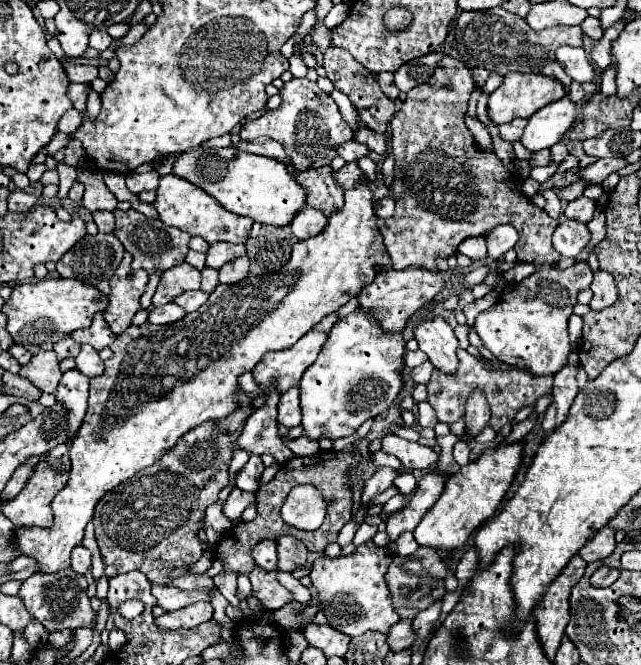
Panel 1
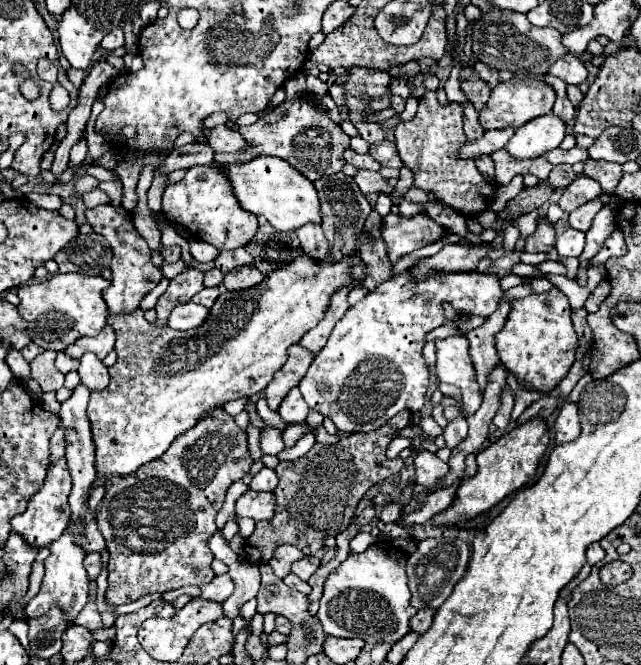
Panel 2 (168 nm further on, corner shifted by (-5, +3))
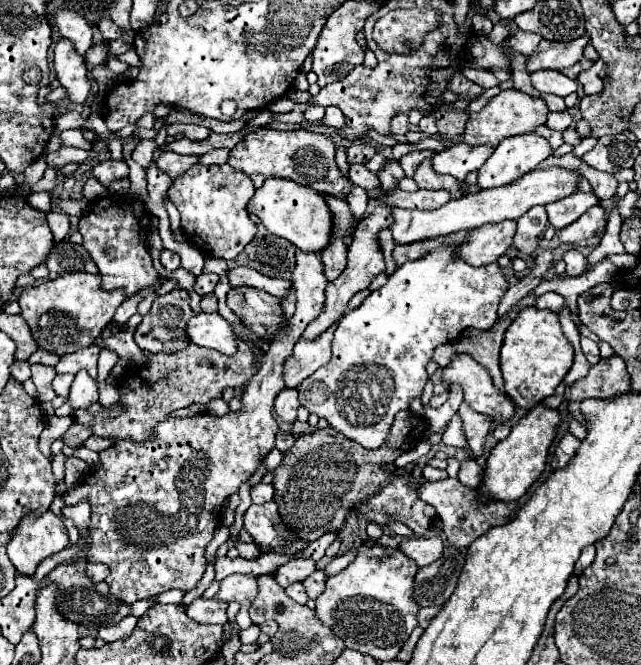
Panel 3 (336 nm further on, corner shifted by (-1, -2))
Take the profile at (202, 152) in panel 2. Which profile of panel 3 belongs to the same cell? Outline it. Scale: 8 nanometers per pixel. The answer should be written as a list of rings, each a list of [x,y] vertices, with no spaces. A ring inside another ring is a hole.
[[[226,148],[212,150],[212,152],[204,154],[204,156],[200,156],[200,164],[206,164],[206,166],[210,166],[210,164],[224,164],[228,160],[228,156],[230,156],[230,150],[226,150]]]

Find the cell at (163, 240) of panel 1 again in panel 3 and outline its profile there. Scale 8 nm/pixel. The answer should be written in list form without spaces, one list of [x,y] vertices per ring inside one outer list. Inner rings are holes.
[[[164,250],[162,252],[162,266],[166,270],[176,270],[180,266],[180,256],[176,252],[170,252],[170,250]]]

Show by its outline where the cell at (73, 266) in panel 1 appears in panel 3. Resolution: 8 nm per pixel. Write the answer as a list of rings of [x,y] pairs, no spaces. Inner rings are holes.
[[[60,242],[48,254],[46,266],[50,270],[50,278],[54,280],[54,278],[58,278],[62,274],[84,270],[84,262],[88,262],[88,260],[90,260],[90,256],[84,250],[84,246],[72,244],[72,242]]]

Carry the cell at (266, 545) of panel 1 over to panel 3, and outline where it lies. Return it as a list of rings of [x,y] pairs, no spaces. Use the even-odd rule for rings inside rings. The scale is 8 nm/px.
[[[292,558],[286,564],[282,564],[276,572],[276,582],[286,588],[294,582],[306,580],[316,570],[316,562],[310,558]]]

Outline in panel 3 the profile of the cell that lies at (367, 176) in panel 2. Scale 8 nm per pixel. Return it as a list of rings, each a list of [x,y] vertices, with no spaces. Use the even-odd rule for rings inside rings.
[[[394,190],[392,194],[382,194],[384,204],[398,206],[398,208],[418,208],[418,210],[436,210],[452,200],[448,190],[418,190],[418,192],[404,192]]]

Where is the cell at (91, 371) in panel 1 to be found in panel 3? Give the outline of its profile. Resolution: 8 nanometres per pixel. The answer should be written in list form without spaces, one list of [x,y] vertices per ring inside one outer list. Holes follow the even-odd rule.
[[[80,372],[76,374],[72,386],[70,386],[70,394],[68,394],[68,402],[74,410],[78,408],[88,408],[90,404],[98,402],[98,388],[96,388],[96,380],[88,378],[88,372]]]

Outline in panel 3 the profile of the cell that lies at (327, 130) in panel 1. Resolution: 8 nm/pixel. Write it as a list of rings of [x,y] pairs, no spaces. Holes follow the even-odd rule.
[[[254,130],[250,132],[240,144],[232,148],[232,154],[228,158],[228,164],[236,170],[248,174],[256,188],[262,186],[264,178],[286,178],[294,180],[298,184],[310,186],[318,190],[320,194],[328,194],[340,200],[346,200],[346,196],[352,190],[352,182],[348,178],[342,178],[336,162],[334,162],[334,142],[326,136],[312,134],[306,130],[296,132],[280,132],[280,130]]]

